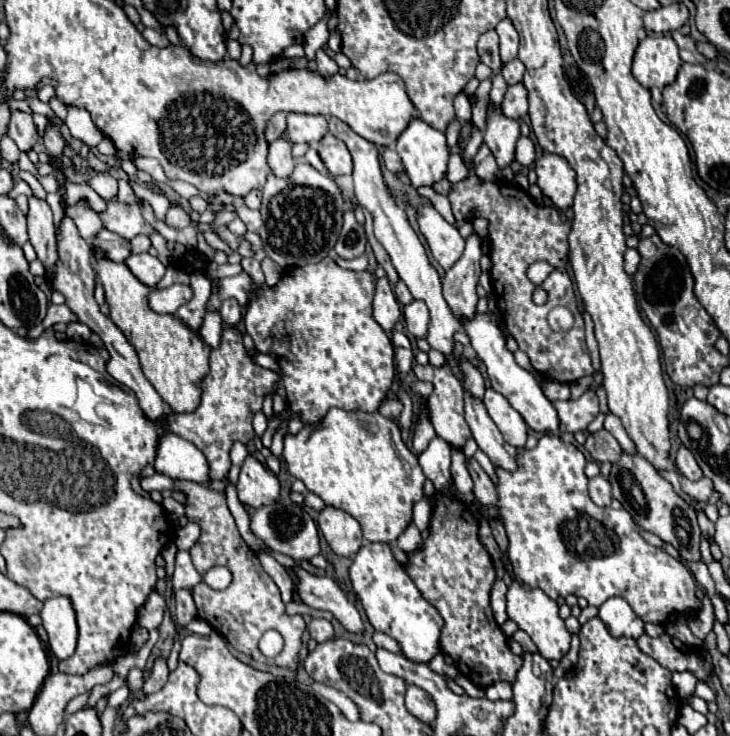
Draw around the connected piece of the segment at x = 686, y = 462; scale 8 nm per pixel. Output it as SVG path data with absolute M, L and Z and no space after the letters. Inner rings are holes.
M680 447L678 449L678 453L676 453L676 467L678 467L680 475L684 475L690 481L702 479L702 469L698 467L694 455L686 447Z

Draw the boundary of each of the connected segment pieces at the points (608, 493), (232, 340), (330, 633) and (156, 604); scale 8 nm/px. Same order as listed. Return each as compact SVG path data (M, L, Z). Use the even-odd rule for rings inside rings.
M602 475L590 479L590 499L596 505L600 505L600 507L610 505L610 501L612 501L612 487Z
M226 327L222 333L222 345L210 355L210 373L202 381L204 393L200 407L194 413L184 415L168 413L164 421L170 431L194 443L206 455L212 479L224 479L228 475L228 451L232 441L238 439L246 445L250 439L254 439L252 417L262 409L264 393L274 393L278 383L280 377L274 371L264 369L250 359L244 349L242 335L236 329Z
M312 619L308 623L308 631L310 631L310 637L314 641L328 641L328 639L334 639L334 629L332 629L332 623L326 621L326 619Z
M154 591L154 593L148 597L148 603L144 605L144 609L140 609L138 623L144 625L144 627L158 627L164 617L165 609L166 599L164 599L158 591Z

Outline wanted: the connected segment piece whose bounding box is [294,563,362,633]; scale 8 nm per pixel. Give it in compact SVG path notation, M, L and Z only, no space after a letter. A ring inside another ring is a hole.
M298 563L294 567L294 573L296 573L296 579L298 579L294 595L302 603L306 603L314 609L330 611L352 633L362 631L362 619L360 619L358 609L346 599L346 595L334 583L334 579L312 575L312 573L304 571Z

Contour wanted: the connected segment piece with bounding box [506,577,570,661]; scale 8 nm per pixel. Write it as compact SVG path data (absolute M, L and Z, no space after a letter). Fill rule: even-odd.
M514 577L514 581L510 583L510 587L506 591L506 613L522 631L526 631L530 635L530 639L534 641L534 645L538 647L538 651L544 659L548 659L548 661L562 659L568 653L570 633L566 631L564 621L558 615L556 601L552 601L542 589L530 587L524 581L520 581L518 577Z

